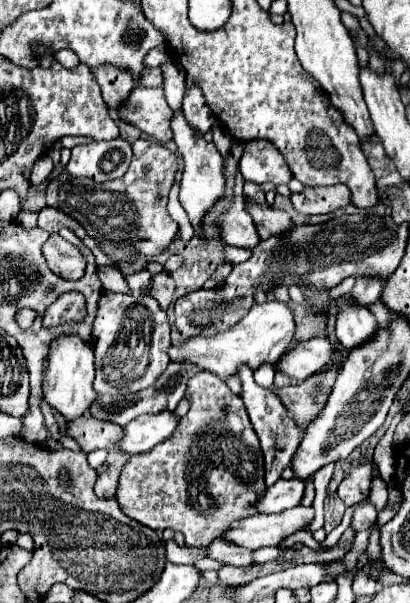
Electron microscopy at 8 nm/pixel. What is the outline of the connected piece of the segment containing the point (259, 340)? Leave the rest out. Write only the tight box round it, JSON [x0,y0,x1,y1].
[169,301,295,381]

